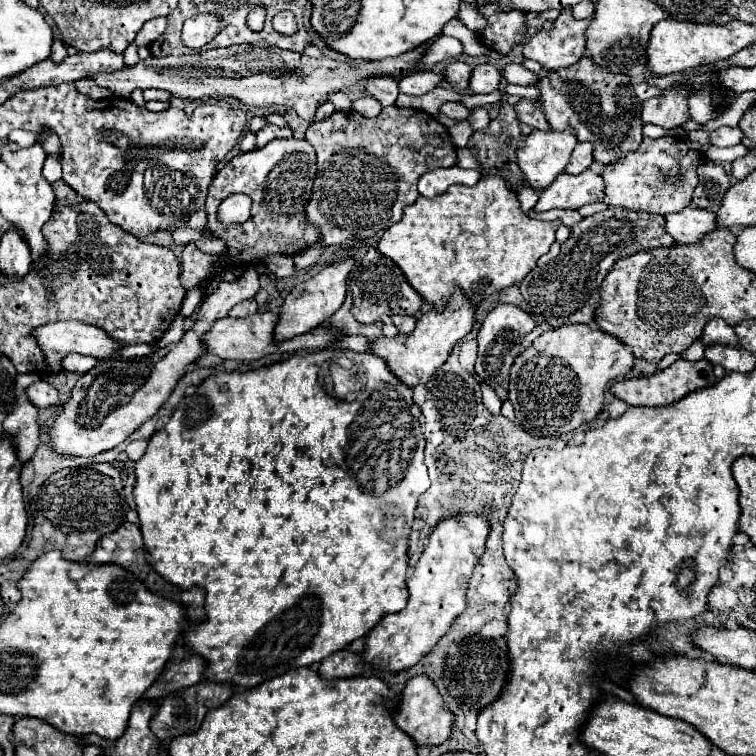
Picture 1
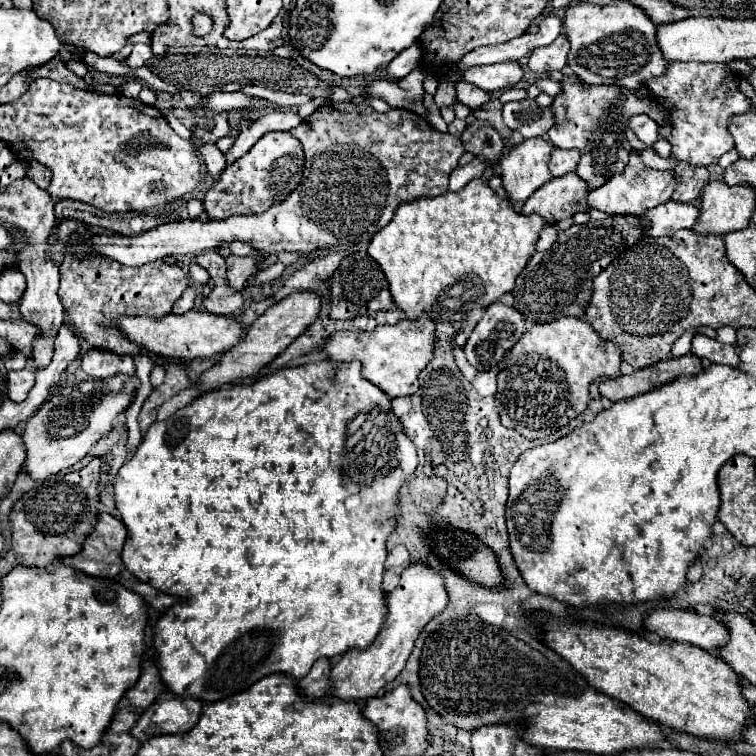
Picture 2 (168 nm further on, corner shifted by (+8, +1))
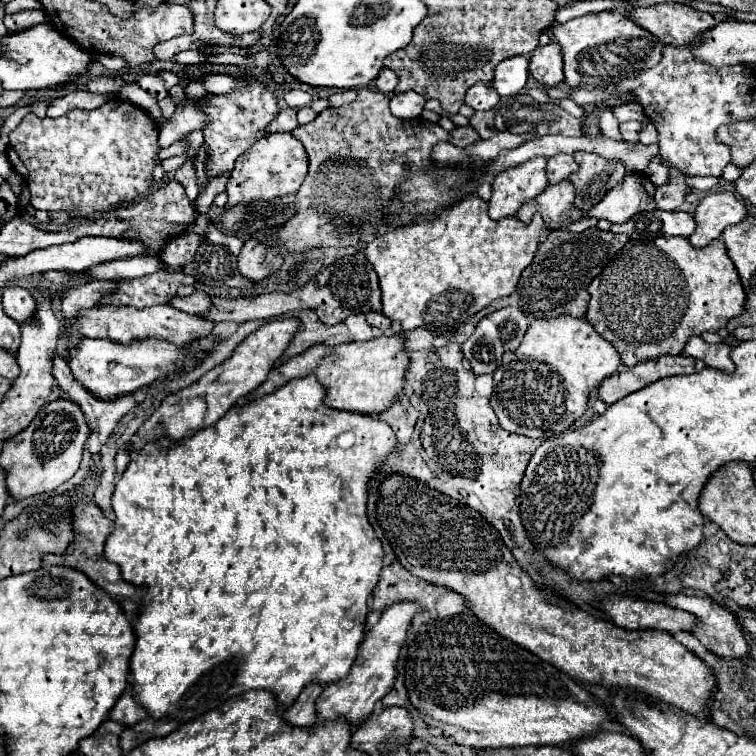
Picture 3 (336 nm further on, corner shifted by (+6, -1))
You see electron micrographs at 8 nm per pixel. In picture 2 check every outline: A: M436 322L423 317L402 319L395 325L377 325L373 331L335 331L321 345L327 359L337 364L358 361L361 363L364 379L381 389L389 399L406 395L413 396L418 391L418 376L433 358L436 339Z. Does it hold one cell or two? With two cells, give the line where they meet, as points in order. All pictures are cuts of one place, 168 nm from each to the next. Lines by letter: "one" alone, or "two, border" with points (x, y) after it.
A: one

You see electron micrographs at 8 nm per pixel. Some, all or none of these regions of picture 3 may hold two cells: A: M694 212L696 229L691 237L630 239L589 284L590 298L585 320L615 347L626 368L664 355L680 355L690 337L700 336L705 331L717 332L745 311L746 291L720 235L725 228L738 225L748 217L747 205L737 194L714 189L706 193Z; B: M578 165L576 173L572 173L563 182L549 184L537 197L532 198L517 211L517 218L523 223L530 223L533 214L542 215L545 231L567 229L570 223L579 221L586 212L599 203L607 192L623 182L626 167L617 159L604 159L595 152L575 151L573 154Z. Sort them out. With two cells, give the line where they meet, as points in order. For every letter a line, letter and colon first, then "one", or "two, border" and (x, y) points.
A: two, border (688, 237), (698, 247), (706, 245), (717, 237), (719, 238)
B: two, border (568, 177), (568, 180), (575, 189), (574, 204), (585, 212)

